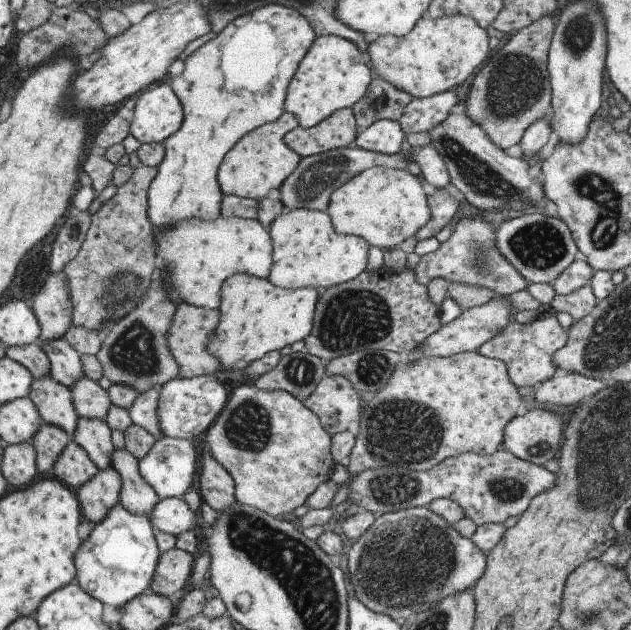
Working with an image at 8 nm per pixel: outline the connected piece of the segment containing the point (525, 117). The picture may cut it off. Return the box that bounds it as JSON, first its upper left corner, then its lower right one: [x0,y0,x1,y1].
[463,16,554,151]

